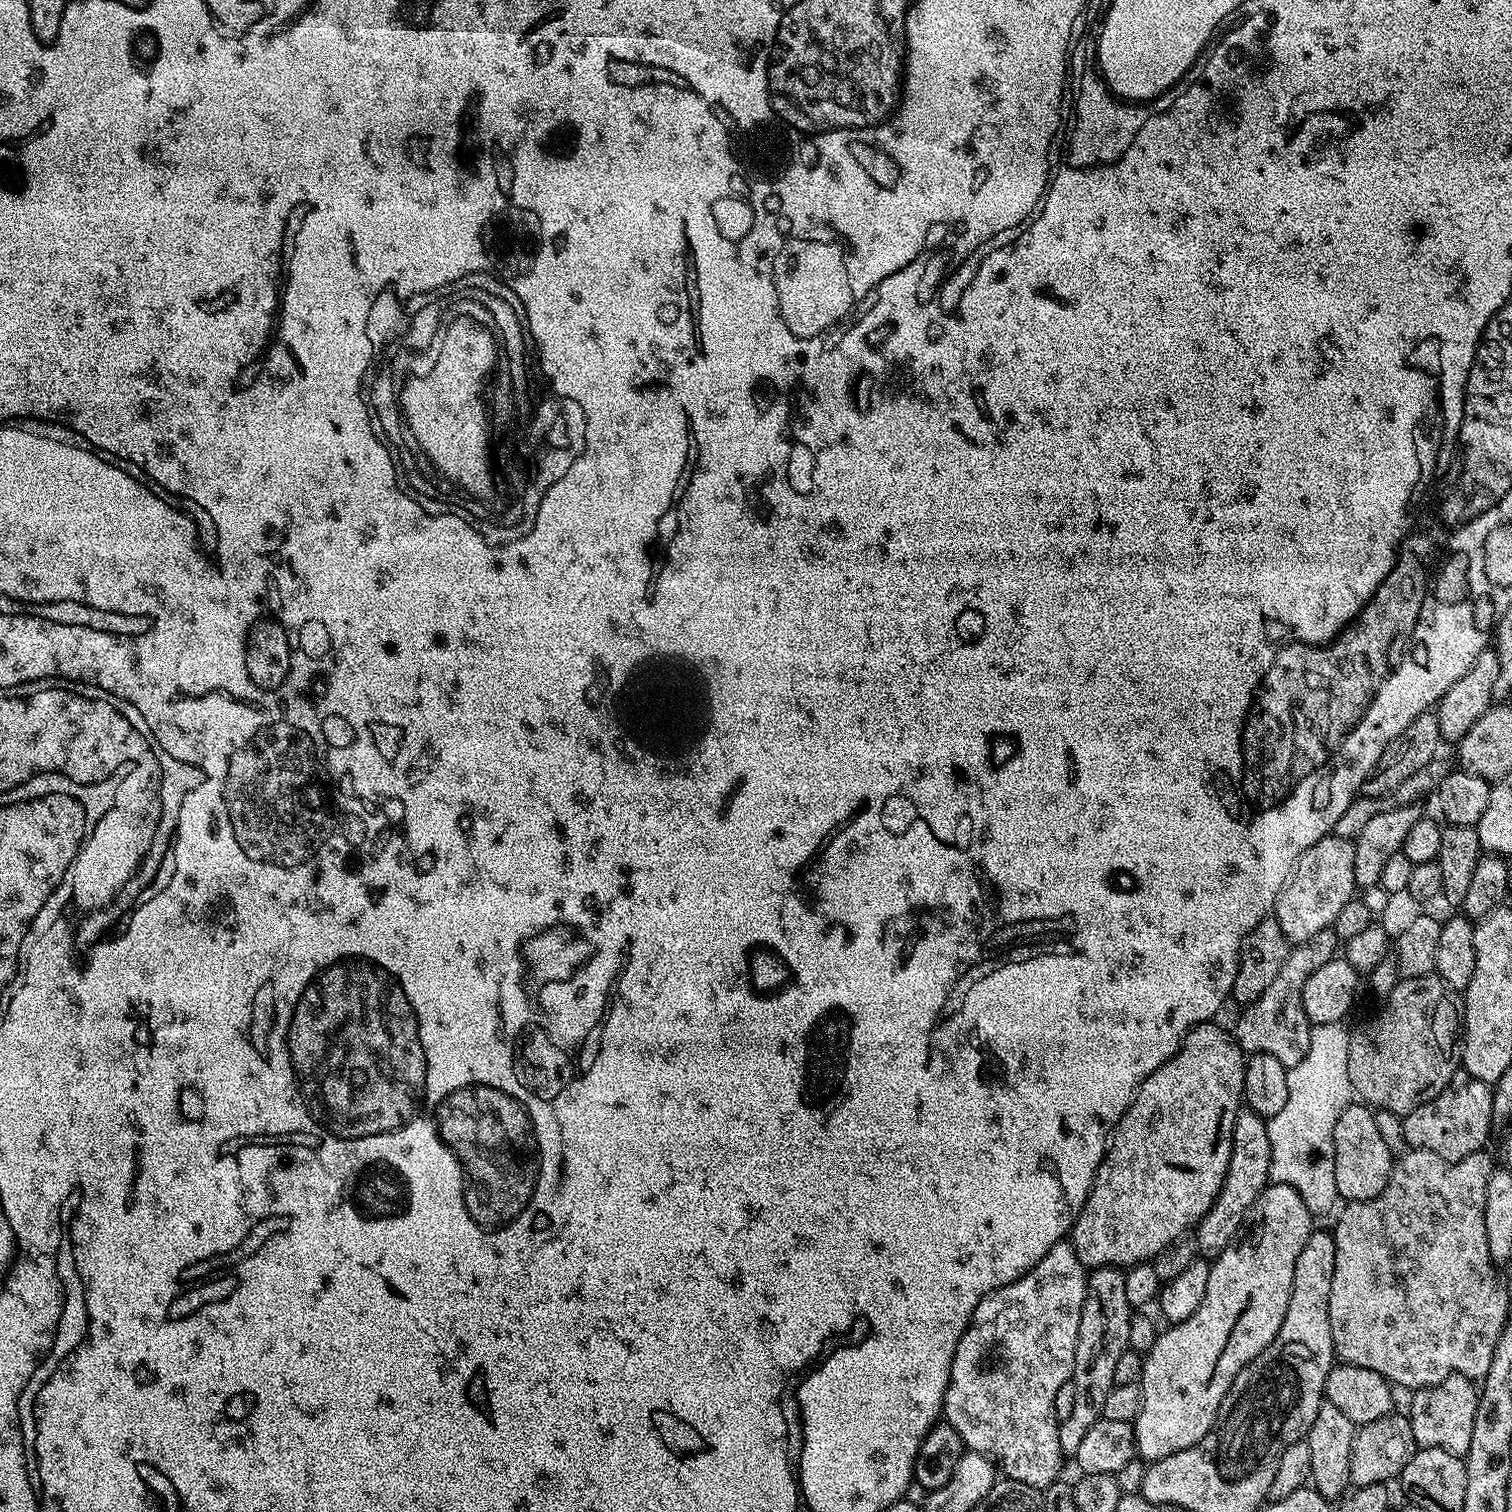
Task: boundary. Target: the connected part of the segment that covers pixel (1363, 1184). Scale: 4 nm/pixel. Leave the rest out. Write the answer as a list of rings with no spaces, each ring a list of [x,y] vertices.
[[[1349,1102],[1334,1126],[1334,1182],[1341,1201],[1369,1200],[1388,1187],[1394,1157],[1378,1134],[1376,1112],[1363,1102]]]

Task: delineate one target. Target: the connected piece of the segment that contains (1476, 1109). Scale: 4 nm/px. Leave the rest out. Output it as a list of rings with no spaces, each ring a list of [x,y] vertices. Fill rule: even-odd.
[[[1458,1071],[1442,1094],[1409,1112],[1403,1122],[1404,1142],[1409,1149],[1430,1150],[1430,1154],[1438,1154],[1438,1158],[1446,1158],[1446,1162],[1458,1162],[1470,1154],[1485,1151],[1484,1143],[1494,1129],[1492,1088],[1469,1072]]]

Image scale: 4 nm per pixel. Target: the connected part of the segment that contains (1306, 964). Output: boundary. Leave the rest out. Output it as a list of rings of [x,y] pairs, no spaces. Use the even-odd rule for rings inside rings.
[[[1331,927],[1318,930],[1318,934],[1306,938],[1306,942],[1295,945],[1289,951],[1286,962],[1282,962],[1282,970],[1278,970],[1274,977],[1274,982],[1270,982],[1270,986],[1266,986],[1260,997],[1247,1005],[1241,1011],[1244,1013],[1236,1020],[1234,1039],[1245,1053],[1271,1054],[1287,1068],[1298,1066],[1298,1062],[1306,1058],[1313,1025],[1308,1023],[1306,1010],[1302,1010],[1302,986],[1306,986],[1306,978],[1310,978],[1314,970],[1319,970],[1320,967],[1326,966],[1326,962],[1337,959],[1341,944],[1335,927]]]

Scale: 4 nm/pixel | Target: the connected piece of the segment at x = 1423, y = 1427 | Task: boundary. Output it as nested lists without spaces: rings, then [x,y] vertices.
[[[1447,1376],[1429,1388],[1411,1393],[1412,1405],[1406,1409],[1414,1438],[1421,1448],[1441,1448],[1461,1458],[1470,1450],[1470,1434],[1474,1434],[1474,1414],[1478,1410],[1477,1385],[1469,1376]]]

